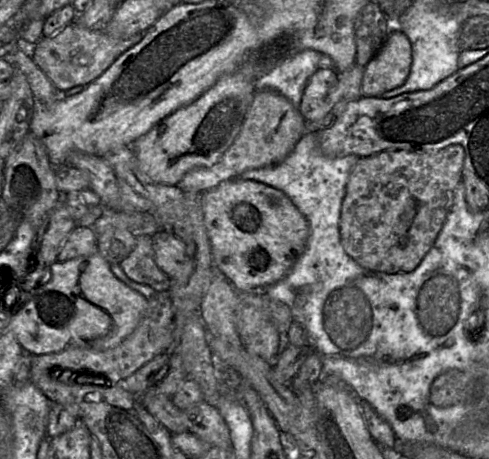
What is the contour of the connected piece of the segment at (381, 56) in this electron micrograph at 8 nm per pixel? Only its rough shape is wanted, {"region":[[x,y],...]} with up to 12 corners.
{"region":[[391,28],[364,69],[361,95],[381,97],[407,79],[412,48]]}

